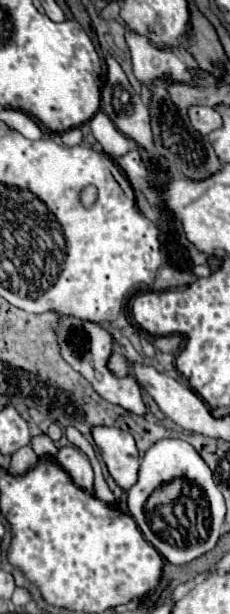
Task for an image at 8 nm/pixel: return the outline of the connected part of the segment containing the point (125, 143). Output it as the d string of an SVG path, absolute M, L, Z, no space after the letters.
M98 111L90 119L90 127L92 127L92 135L102 145L106 155L122 157L122 155L126 155L132 149L130 141L116 129L116 125L102 111Z

